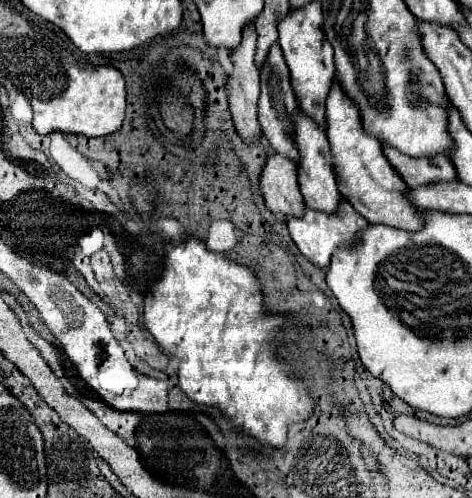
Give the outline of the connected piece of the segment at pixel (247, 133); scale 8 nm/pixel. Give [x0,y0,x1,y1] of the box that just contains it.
[227,25,261,141]

